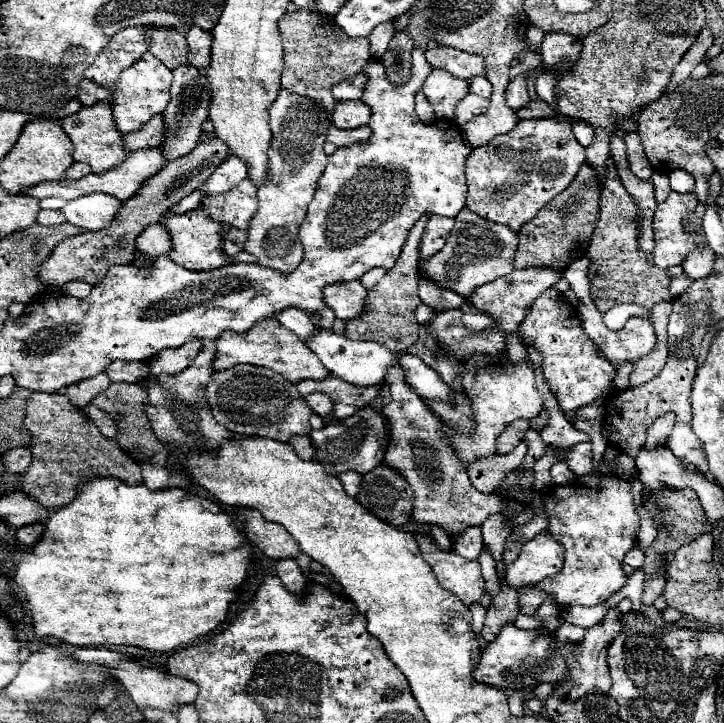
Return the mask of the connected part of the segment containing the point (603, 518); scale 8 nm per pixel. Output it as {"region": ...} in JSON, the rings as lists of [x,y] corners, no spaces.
{"region":[[[608,478],[608,488],[602,488],[602,494],[578,482],[554,486],[544,496],[544,512],[548,516],[548,532],[566,550],[564,568],[538,584],[518,588],[520,612],[534,614],[544,602],[544,596],[552,596],[562,608],[576,604],[596,606],[626,584],[622,560],[638,536],[638,512],[632,502],[630,482]]]}

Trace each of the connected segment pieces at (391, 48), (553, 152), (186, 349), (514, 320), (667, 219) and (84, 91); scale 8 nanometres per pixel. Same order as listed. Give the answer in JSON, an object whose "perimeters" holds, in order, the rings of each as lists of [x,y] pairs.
{"perimeters":[[[[396,32],[390,40],[386,52],[382,54],[380,62],[386,68],[386,76],[392,86],[402,86],[410,80],[410,66],[412,66],[412,54],[414,44],[412,38],[404,32]]],[[[558,118],[520,120],[512,132],[474,148],[466,162],[466,208],[474,214],[510,226],[514,232],[558,192],[562,192],[586,162],[584,146],[574,138],[568,122]]],[[[192,340],[180,348],[160,352],[156,358],[150,360],[152,374],[178,374],[178,372],[182,372],[184,368],[188,368],[192,364],[194,356],[198,356],[198,352],[202,348],[204,348],[202,340]]],[[[526,268],[526,270],[514,270],[512,274],[500,278],[500,280],[494,280],[494,282],[488,282],[480,288],[476,288],[472,292],[472,296],[468,298],[478,310],[490,314],[496,322],[498,322],[498,328],[508,336],[508,346],[506,346],[506,352],[510,356],[510,360],[522,360],[526,358],[526,346],[522,344],[522,340],[516,336],[516,328],[522,324],[524,320],[524,310],[536,300],[536,296],[540,296],[540,292],[548,290],[554,282],[558,282],[562,278],[562,272],[556,272],[552,268]]],[[[670,192],[670,196],[658,204],[654,212],[654,262],[660,268],[672,268],[682,264],[692,248],[706,244],[704,236],[686,234],[682,230],[682,218],[698,206],[694,194]]],[[[84,78],[84,80],[80,82],[80,88],[78,88],[78,100],[80,100],[84,106],[92,106],[92,104],[96,104],[96,102],[100,102],[100,100],[110,100],[110,90]]]]}

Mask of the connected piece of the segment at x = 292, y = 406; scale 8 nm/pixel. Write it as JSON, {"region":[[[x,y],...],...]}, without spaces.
{"region":[[[234,366],[222,372],[214,372],[206,386],[206,398],[214,418],[230,432],[240,436],[266,436],[280,442],[288,442],[296,434],[308,434],[310,414],[306,400],[296,386],[284,380],[278,372],[260,366]]]}

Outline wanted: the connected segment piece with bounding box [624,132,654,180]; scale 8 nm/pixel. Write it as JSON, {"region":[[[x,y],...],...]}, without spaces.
{"region":[[[628,132],[624,134],[624,144],[626,144],[626,154],[628,154],[628,162],[630,162],[630,170],[638,176],[638,178],[650,178],[652,176],[652,166],[648,164],[648,158],[644,154],[644,148],[640,144],[640,136],[636,132]]]}

